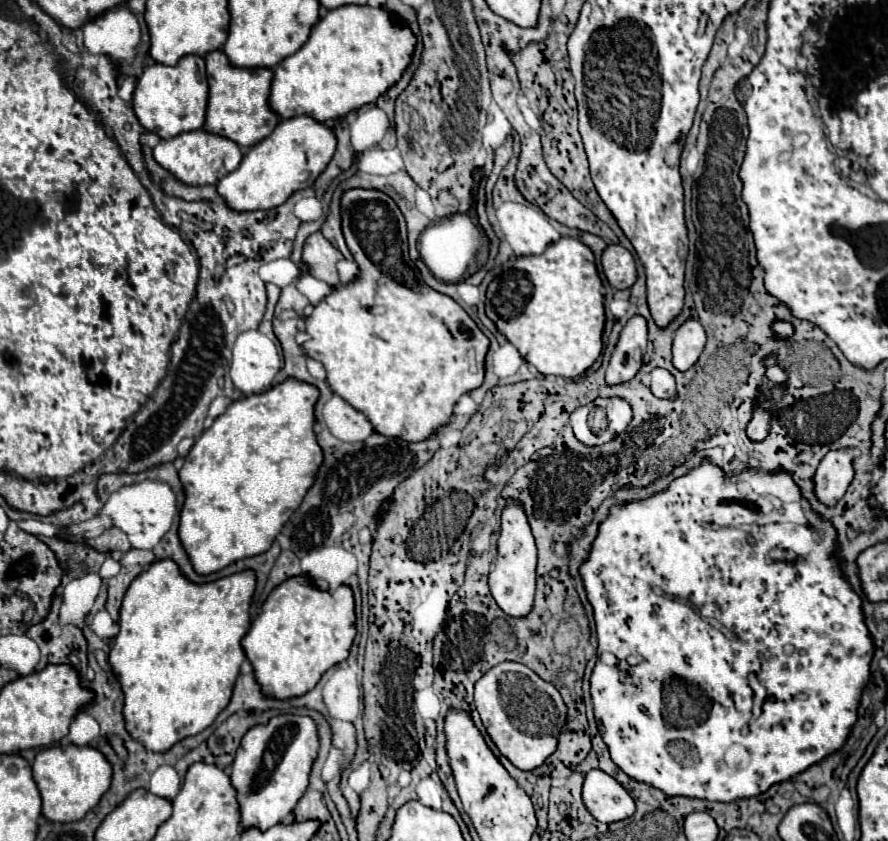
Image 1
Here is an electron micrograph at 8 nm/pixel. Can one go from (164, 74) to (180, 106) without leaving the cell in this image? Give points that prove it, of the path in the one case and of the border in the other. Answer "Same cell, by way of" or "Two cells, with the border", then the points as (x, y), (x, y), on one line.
Same cell, by way of (172, 102)

